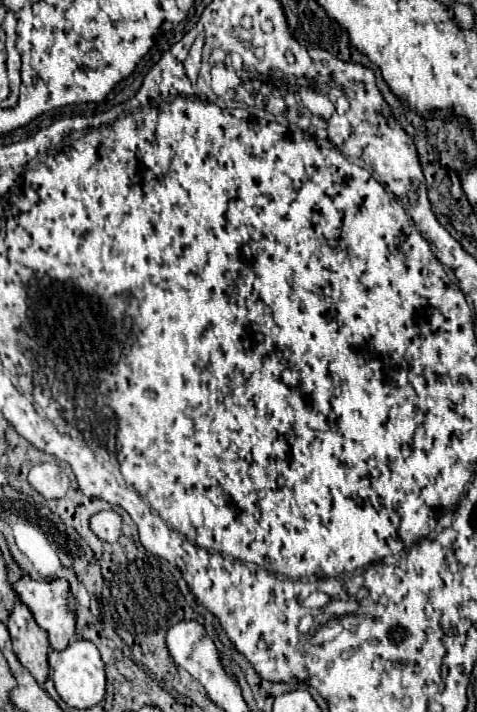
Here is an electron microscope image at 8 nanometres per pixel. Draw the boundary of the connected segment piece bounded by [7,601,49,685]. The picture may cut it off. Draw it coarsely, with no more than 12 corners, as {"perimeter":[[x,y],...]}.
{"perimeter":[[17,603],[7,629],[39,685],[49,677],[49,637]]}

